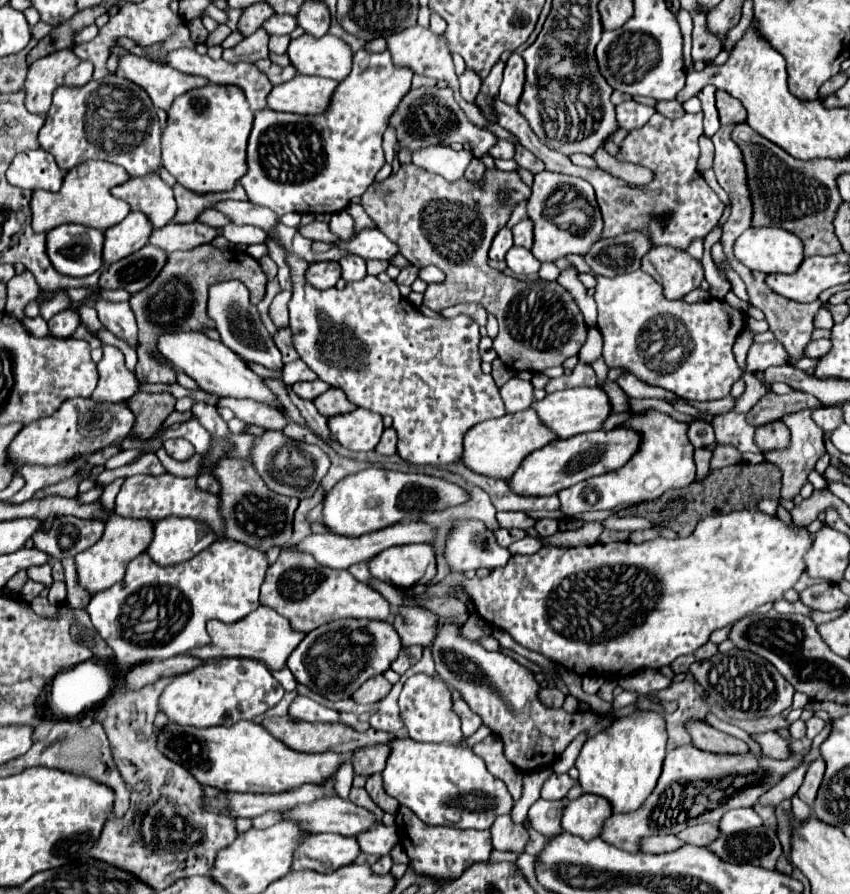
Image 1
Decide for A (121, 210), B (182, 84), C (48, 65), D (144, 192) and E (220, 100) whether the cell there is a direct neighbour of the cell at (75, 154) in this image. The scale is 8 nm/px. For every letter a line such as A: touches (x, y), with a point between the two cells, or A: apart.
A: touches (102, 160)
B: touches (143, 91)
C: touches (65, 85)
D: touches (144, 175)
E: touches (160, 148)

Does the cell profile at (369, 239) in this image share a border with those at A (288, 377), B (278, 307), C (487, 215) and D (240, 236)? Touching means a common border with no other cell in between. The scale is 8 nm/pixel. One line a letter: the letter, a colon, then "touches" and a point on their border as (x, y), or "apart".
A: apart
B: apart
C: touches (389, 238)
D: apart

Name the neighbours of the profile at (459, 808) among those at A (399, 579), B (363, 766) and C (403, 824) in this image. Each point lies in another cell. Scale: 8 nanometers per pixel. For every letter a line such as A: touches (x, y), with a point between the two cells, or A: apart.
A: apart
B: touches (387, 758)
C: touches (439, 825)

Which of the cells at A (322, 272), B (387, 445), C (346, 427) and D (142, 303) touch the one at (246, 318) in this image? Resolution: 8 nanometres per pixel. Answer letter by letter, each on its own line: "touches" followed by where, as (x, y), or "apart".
A: apart
B: apart
C: apart
D: touches (222, 281)

